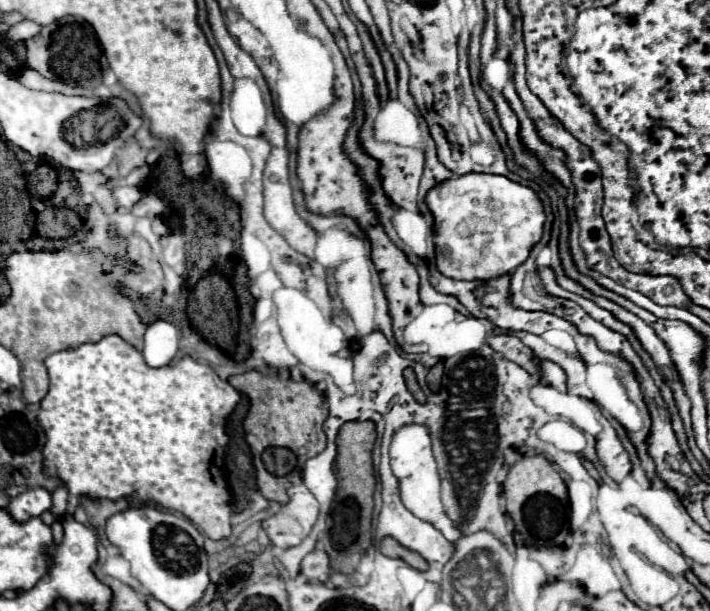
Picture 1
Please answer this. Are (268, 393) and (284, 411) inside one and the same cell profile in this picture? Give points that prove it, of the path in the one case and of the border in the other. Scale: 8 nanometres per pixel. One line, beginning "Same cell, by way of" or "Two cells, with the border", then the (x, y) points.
Same cell, by way of (272, 404)

